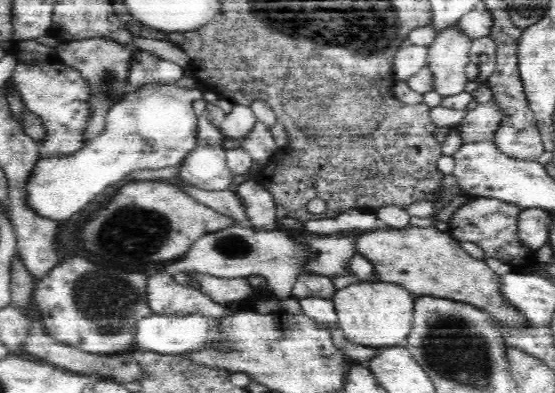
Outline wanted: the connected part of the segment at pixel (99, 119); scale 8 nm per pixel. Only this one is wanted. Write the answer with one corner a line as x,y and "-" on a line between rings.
105,37
64,41
55,49
56,60
81,73
90,88
91,93
87,102
90,105
90,114
87,115
85,130
82,131
83,148
84,145
91,144
104,132
109,110
131,92
128,84
129,71
141,50
136,43
124,44
117,42
116,39

